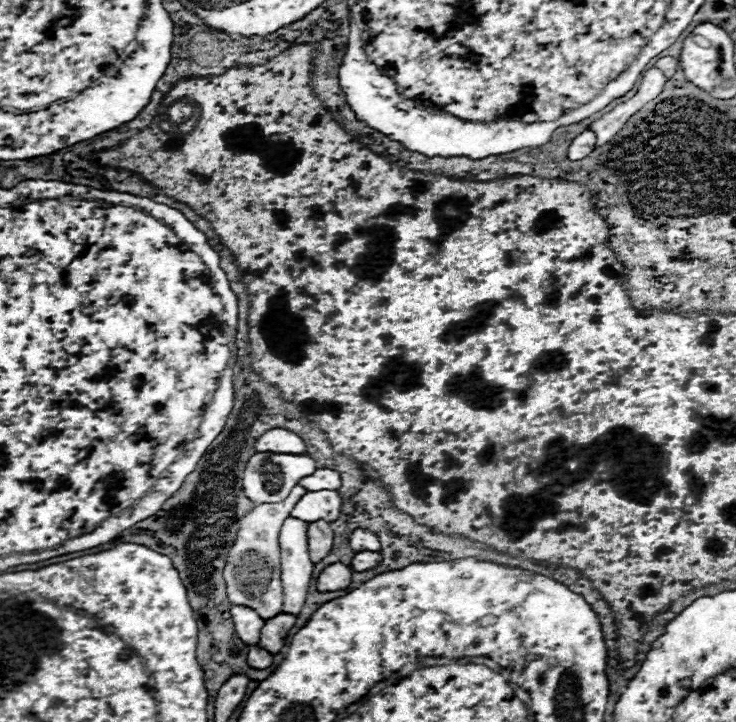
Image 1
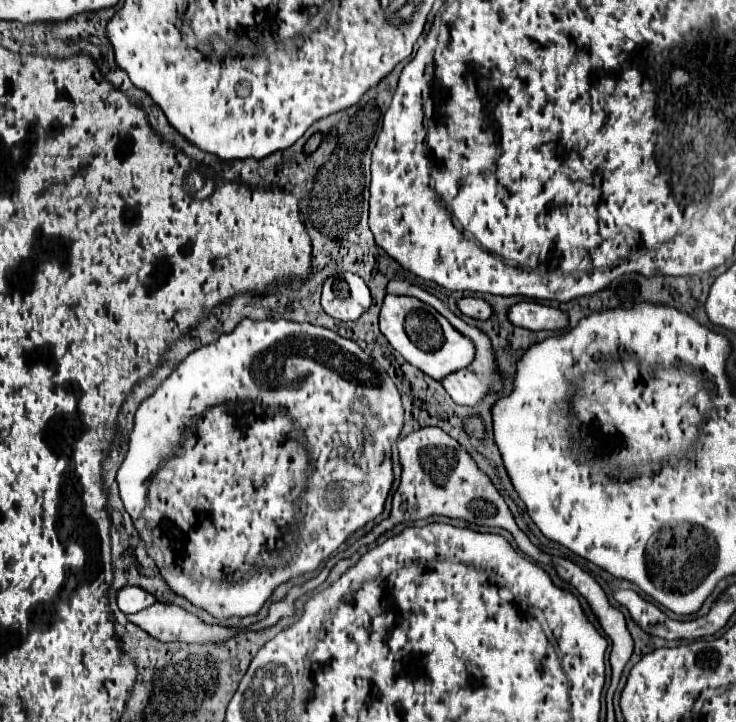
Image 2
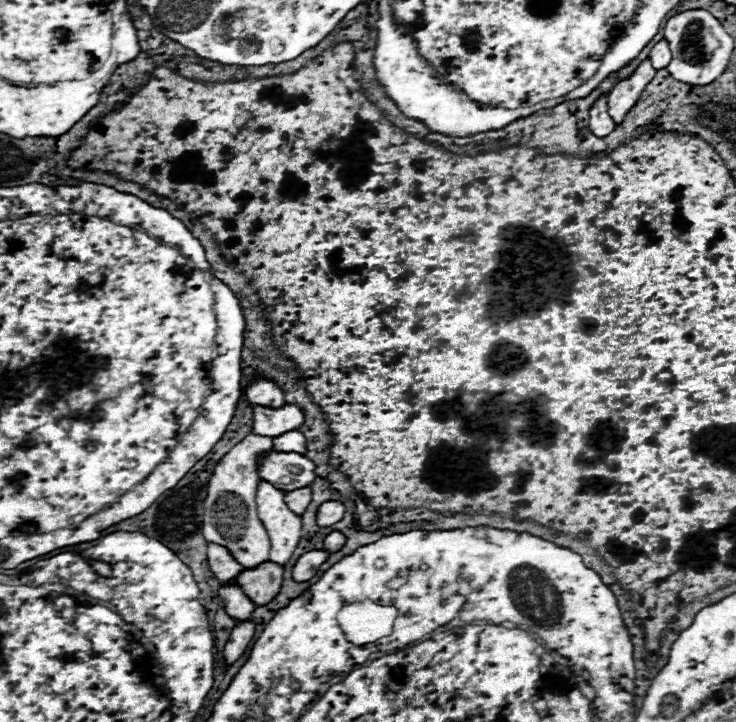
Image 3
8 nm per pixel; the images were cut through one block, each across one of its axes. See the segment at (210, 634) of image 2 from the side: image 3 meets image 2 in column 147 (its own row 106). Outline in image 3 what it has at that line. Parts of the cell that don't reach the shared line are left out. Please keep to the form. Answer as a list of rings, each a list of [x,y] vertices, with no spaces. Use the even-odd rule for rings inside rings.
[[[646,58],[644,62],[638,64],[638,68],[624,80],[620,80],[610,96],[608,96],[608,112],[614,118],[614,122],[622,122],[622,118],[628,114],[628,110],[636,104],[638,94],[646,88],[646,84],[654,78],[656,70],[652,68],[650,60]]]

